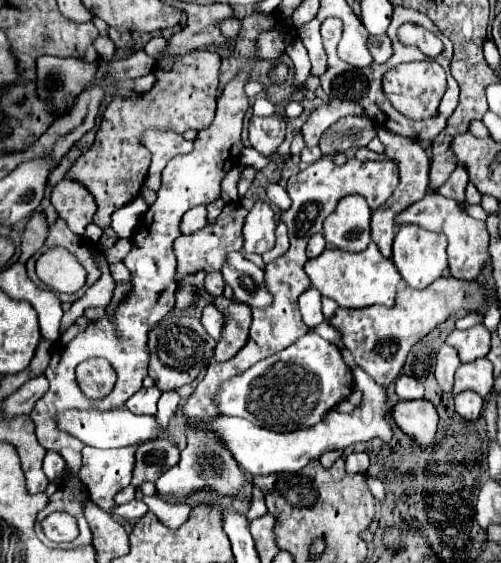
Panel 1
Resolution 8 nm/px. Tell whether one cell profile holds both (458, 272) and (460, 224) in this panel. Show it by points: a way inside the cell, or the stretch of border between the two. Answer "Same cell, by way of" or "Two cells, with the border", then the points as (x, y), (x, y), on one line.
Same cell, by way of (458, 263)

